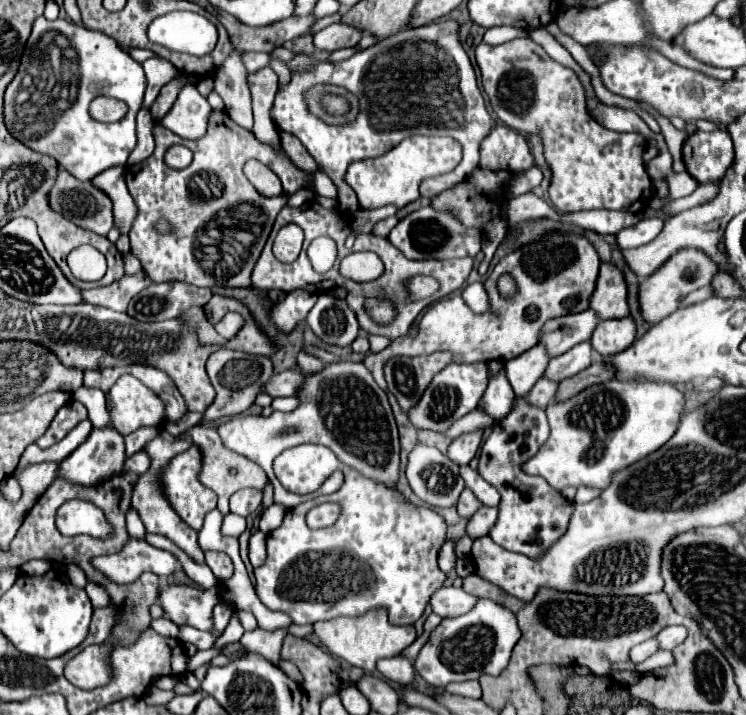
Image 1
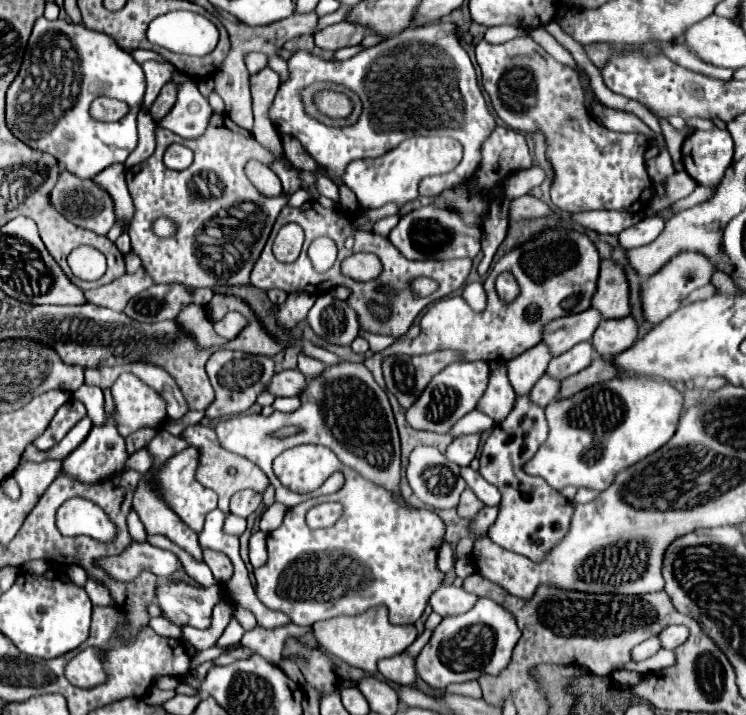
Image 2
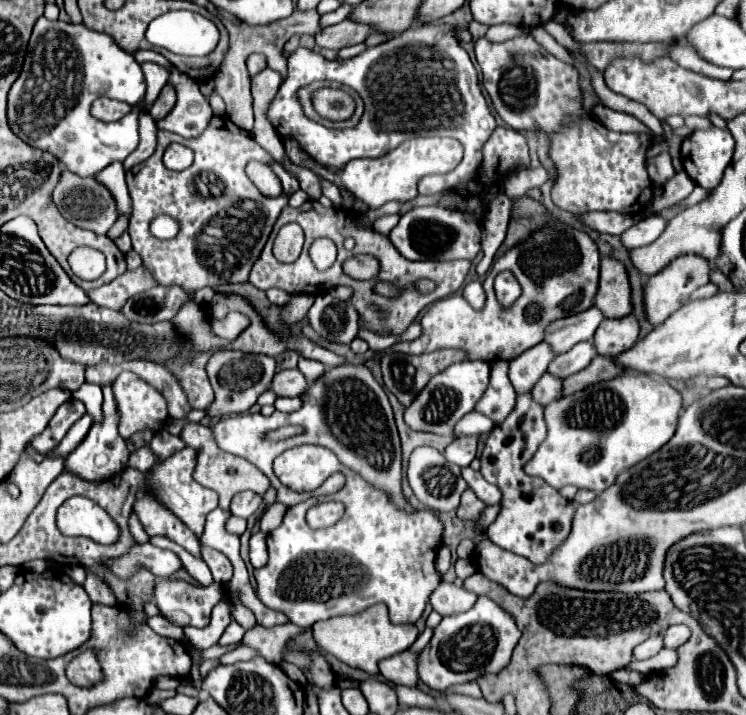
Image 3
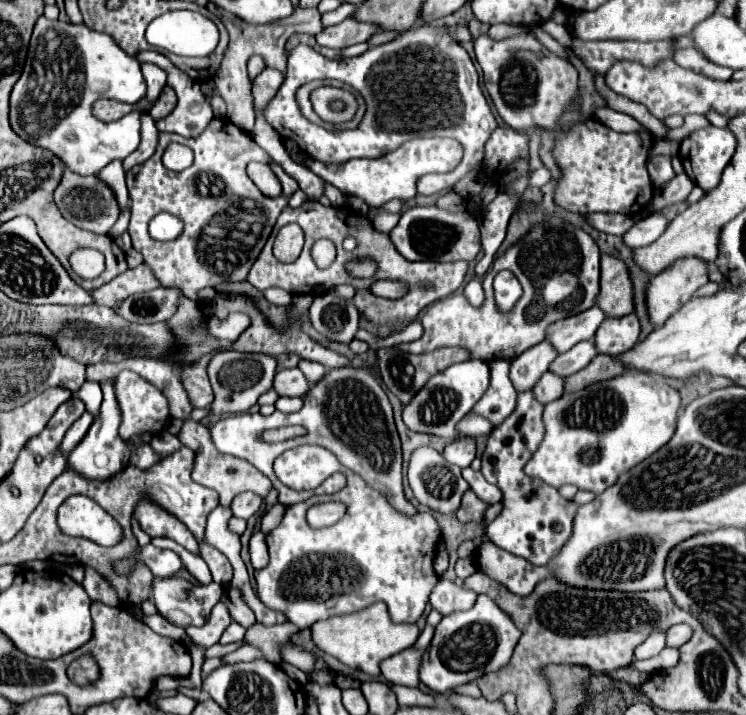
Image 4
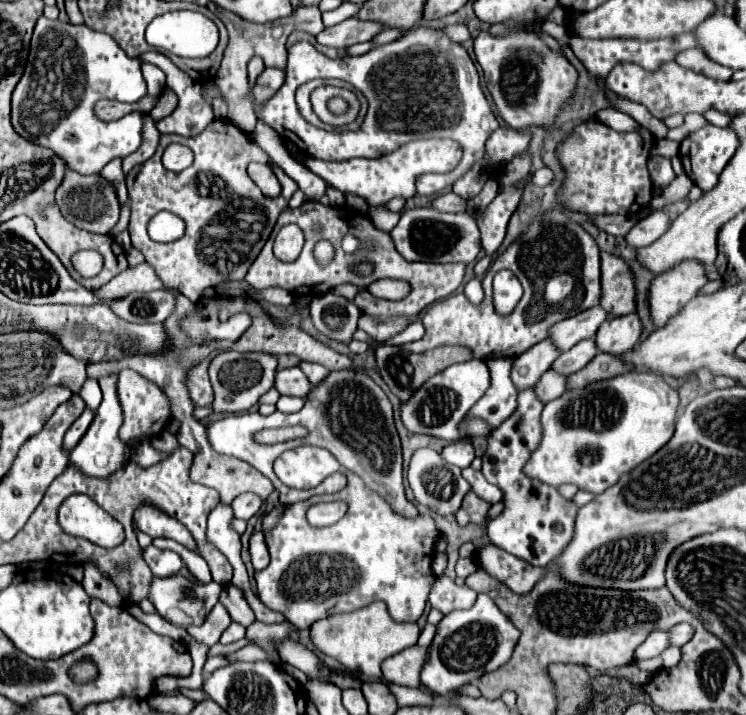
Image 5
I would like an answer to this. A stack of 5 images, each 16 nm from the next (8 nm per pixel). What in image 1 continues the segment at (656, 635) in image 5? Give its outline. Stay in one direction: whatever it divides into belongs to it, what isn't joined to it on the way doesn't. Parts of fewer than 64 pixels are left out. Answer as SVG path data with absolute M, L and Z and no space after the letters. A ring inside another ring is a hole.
M650 638L650 640L638 644L638 646L634 646L634 648L630 650L630 660L638 664L638 662L650 658L654 652L658 652L658 640L656 640L656 638Z

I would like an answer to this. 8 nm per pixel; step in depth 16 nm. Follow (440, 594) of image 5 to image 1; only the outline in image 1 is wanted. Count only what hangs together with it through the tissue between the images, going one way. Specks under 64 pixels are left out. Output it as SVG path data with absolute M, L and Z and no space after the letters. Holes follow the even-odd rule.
M442 586L438 588L432 598L430 598L430 606L432 610L442 616L442 618L450 618L450 616L460 616L466 614L474 604L476 604L476 596L464 592L462 588L456 586Z

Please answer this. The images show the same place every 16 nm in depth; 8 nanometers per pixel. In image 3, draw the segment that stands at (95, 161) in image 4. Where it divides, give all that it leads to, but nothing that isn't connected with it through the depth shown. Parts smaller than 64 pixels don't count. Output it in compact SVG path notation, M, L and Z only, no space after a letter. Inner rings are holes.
M44 16L38 18L34 24L34 32L28 44L30 56L26 58L18 80L14 82L8 94L8 122L16 136L26 140L28 144L52 152L70 172L78 176L96 176L102 168L110 162L120 160L136 150L140 142L138 134L138 110L132 110L118 122L98 122L90 108L96 98L116 98L120 102L138 104L146 94L146 82L140 64L134 56L128 56L108 34L96 32L86 28L84 24L70 24L62 20L46 20Z

